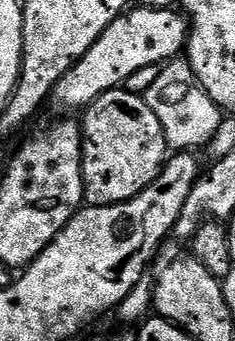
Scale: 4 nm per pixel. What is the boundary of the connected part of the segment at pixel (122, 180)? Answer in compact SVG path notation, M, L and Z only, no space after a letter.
M124 87L113 88L105 92L94 104L84 109L83 143L81 145L81 165L85 183L85 204L102 208L108 204L122 204L138 196L149 184L152 184L165 167L167 147L164 128L155 116L154 110L145 101L144 95L127 92Z

